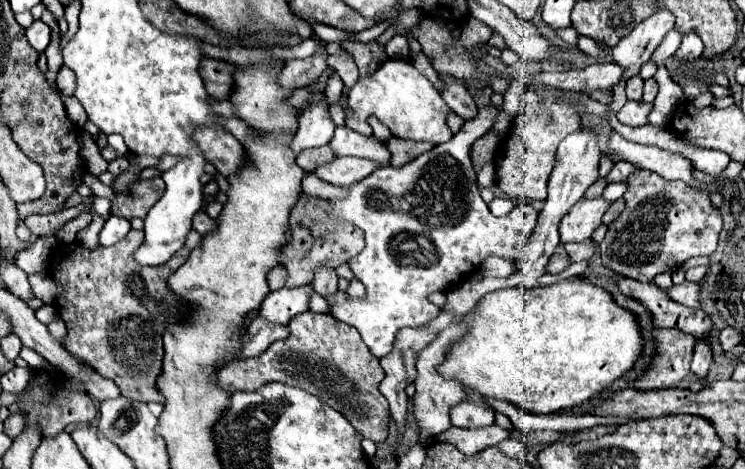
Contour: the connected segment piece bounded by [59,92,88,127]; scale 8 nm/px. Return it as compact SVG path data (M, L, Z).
M59 92L61 100L64 103L66 112L71 122L78 127L83 127L87 121L87 114L75 96L65 96Z

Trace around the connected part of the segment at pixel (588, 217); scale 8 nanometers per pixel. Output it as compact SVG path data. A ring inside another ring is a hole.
M602 196L578 200L560 222L560 240L566 244L590 238L590 234L602 224L602 216L608 208L610 202Z

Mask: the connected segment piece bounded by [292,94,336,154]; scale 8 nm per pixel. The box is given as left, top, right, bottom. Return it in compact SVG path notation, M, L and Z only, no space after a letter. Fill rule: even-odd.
M324 94L322 100L310 104L300 114L300 128L292 142L292 150L298 154L306 148L326 146L334 136L334 128L336 124L330 118L330 104Z

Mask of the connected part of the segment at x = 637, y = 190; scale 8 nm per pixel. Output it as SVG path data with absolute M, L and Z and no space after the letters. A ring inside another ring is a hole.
M636 170L628 178L630 186L624 194L626 208L622 216L608 226L606 238L600 242L602 264L616 272L618 276L632 278L638 282L652 282L654 276L680 268L692 256L710 256L716 250L718 234L722 230L722 216L720 210L710 202L710 196L698 188L688 186L680 180L664 180L648 170Z

